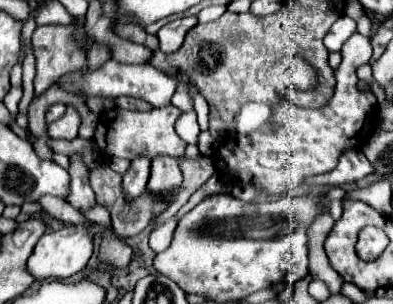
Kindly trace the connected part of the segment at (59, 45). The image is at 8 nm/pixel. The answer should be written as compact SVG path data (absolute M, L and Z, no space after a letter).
M37 26L31 36L37 74L33 80L35 96L43 94L65 74L81 70L87 62L85 48L71 38L73 26Z

